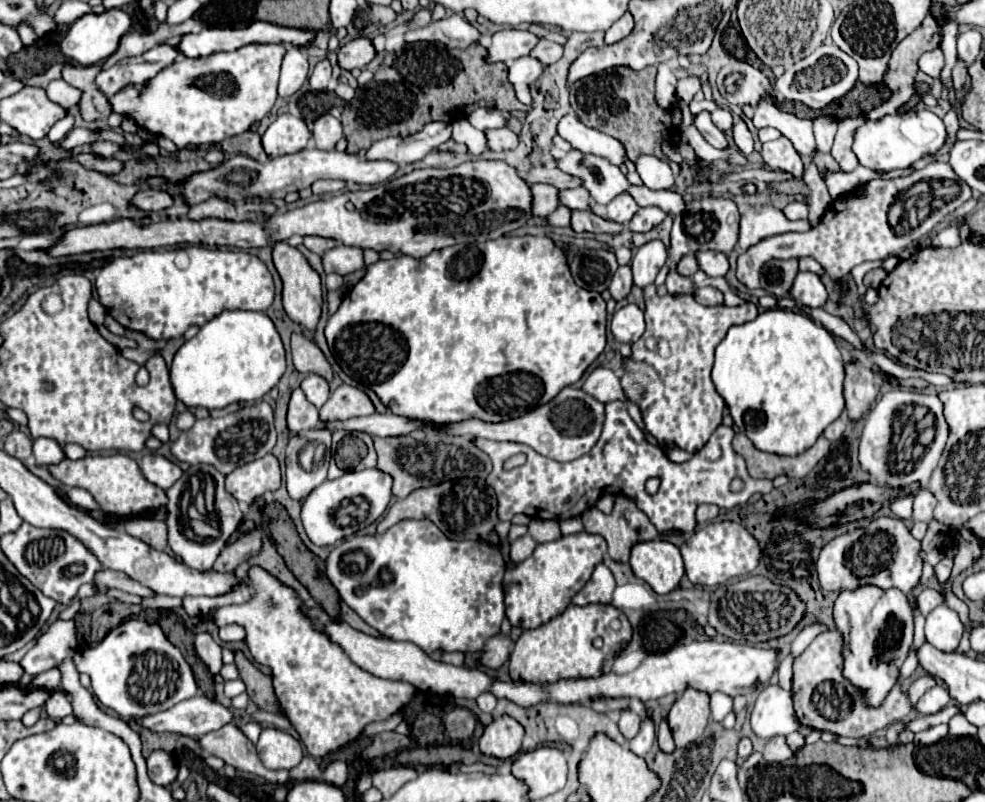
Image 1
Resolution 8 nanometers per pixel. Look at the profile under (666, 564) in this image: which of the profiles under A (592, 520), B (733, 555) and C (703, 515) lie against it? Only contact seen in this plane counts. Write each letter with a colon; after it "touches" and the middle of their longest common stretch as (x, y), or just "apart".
A: touches (639, 542)
B: touches (682, 560)
C: apart

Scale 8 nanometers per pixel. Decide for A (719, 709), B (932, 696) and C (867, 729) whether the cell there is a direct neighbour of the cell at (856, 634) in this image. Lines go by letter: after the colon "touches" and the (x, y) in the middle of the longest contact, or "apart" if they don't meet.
A: apart
B: apart
C: touches (852, 683)

